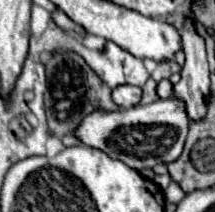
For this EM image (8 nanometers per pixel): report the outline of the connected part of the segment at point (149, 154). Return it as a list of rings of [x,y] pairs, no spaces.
[[[169,98],[119,112],[91,112],[91,116],[87,116],[83,124],[79,124],[75,134],[85,146],[103,150],[107,156],[125,162],[133,170],[143,170],[177,160],[183,150],[187,130],[189,116],[185,102],[179,98]]]

